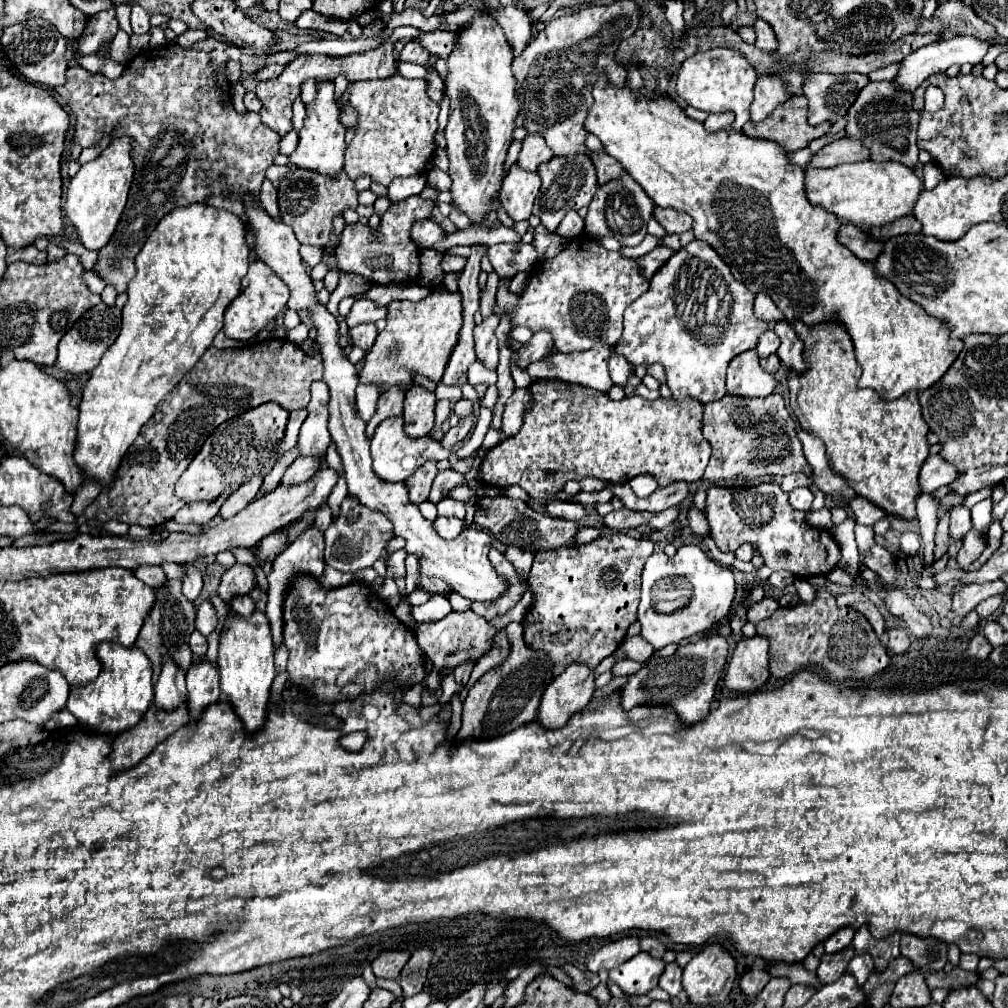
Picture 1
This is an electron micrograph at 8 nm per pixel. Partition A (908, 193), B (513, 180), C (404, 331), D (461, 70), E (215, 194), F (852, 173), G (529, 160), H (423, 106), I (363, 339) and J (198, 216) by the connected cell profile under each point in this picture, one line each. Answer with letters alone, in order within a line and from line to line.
A F
B
C
D
E
G
H
I
J

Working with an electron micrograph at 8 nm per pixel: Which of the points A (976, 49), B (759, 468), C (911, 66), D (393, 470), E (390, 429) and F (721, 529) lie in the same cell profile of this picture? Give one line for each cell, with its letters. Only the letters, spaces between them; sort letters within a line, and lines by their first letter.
A C
B
D E
F

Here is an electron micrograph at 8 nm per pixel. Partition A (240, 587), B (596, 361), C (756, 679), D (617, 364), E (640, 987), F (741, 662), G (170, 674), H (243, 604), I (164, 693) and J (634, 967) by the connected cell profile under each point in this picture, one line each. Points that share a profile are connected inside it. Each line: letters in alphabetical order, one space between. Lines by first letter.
A
B
C F
D
E J
G I
H

